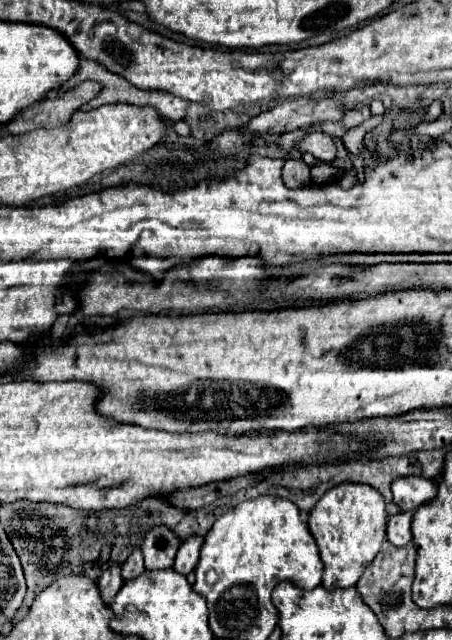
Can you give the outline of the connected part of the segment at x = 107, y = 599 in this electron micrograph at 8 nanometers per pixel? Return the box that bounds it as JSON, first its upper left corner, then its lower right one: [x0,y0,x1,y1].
[98,568,122,604]

